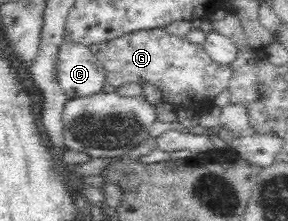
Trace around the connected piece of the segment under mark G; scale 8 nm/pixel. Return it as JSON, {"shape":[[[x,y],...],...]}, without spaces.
{"shape":[[[162,27],[136,31],[115,38],[113,41],[100,43],[96,56],[105,71],[106,84],[116,89],[129,83],[153,85],[162,93],[163,100],[170,102],[175,109],[182,106],[200,112],[207,97],[215,99],[225,89],[230,90],[232,67],[212,61],[211,56],[203,49],[203,45],[194,44],[187,37],[170,35]]]}

